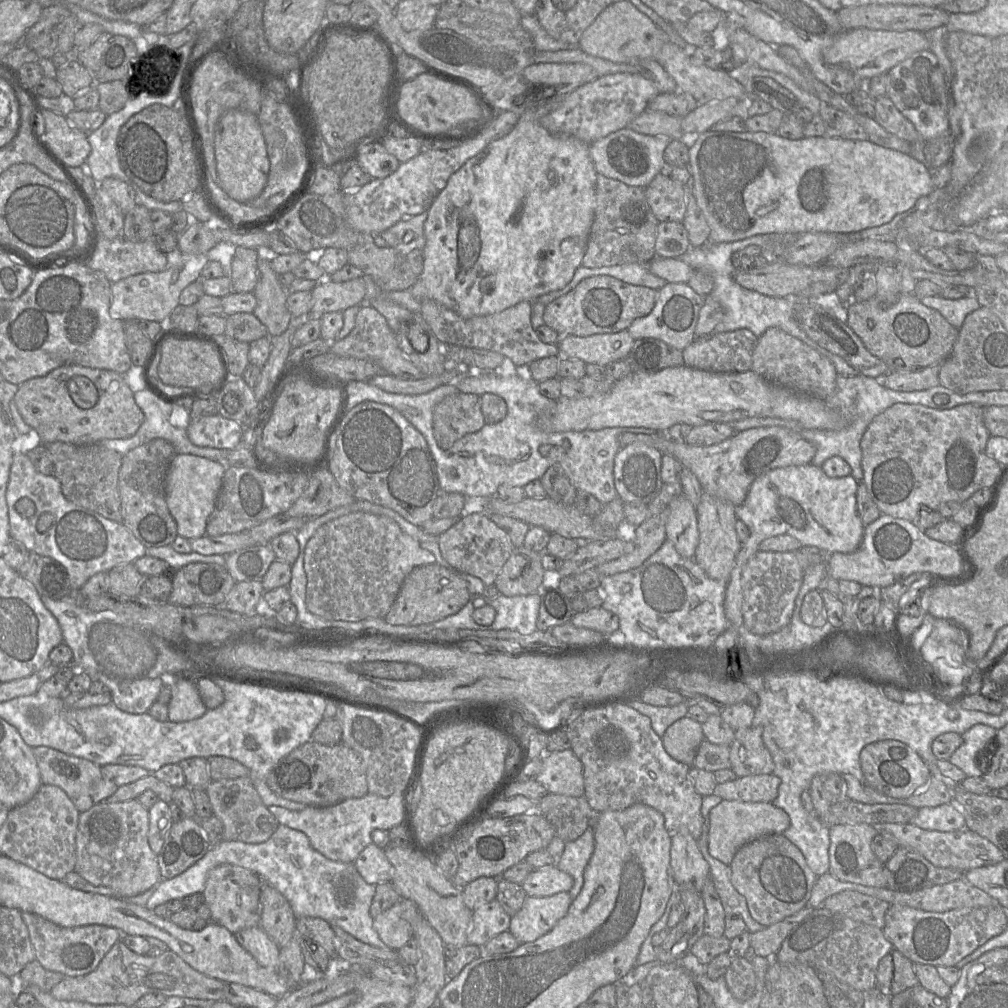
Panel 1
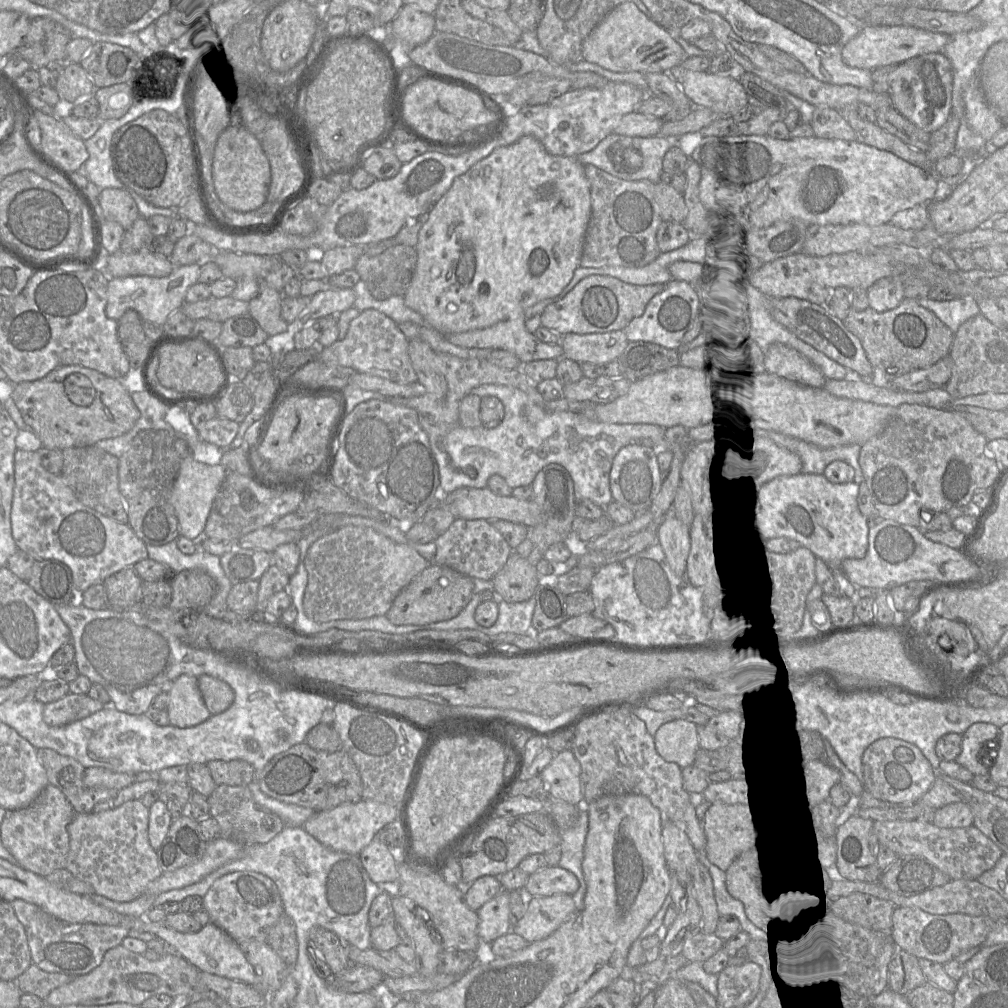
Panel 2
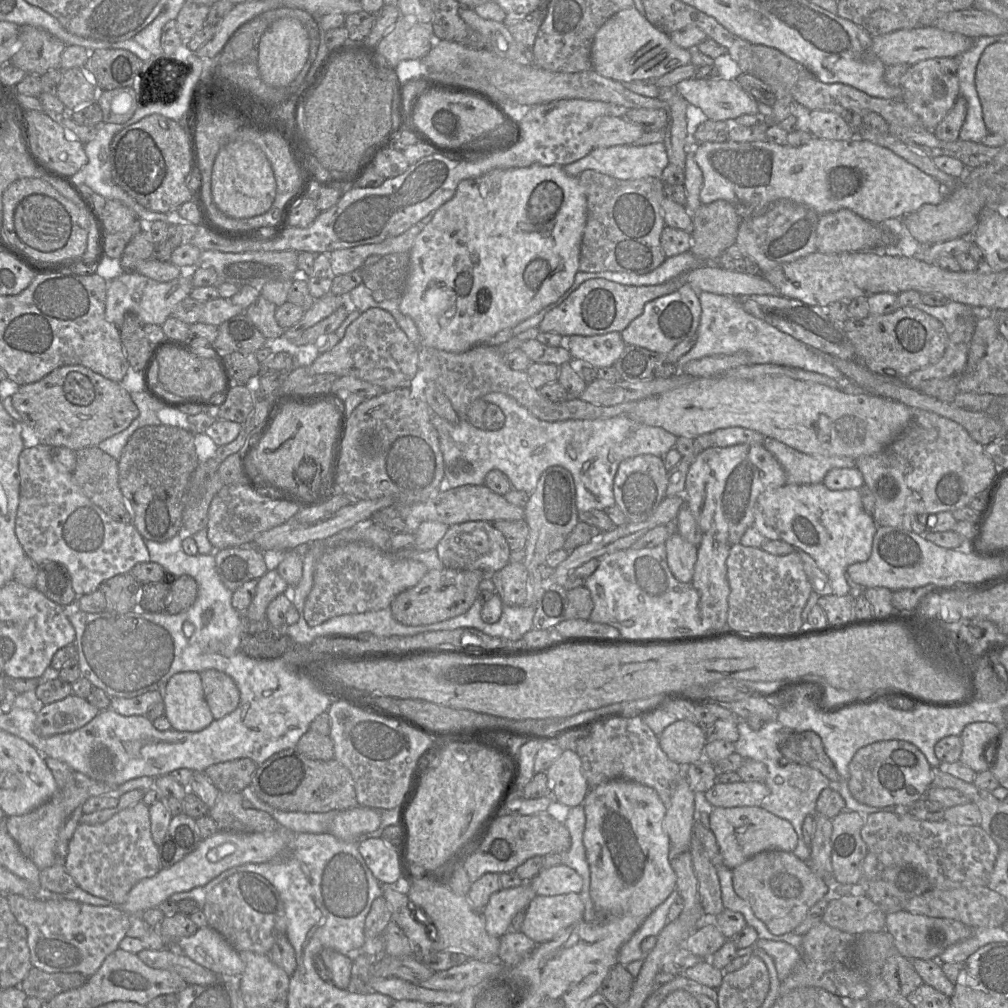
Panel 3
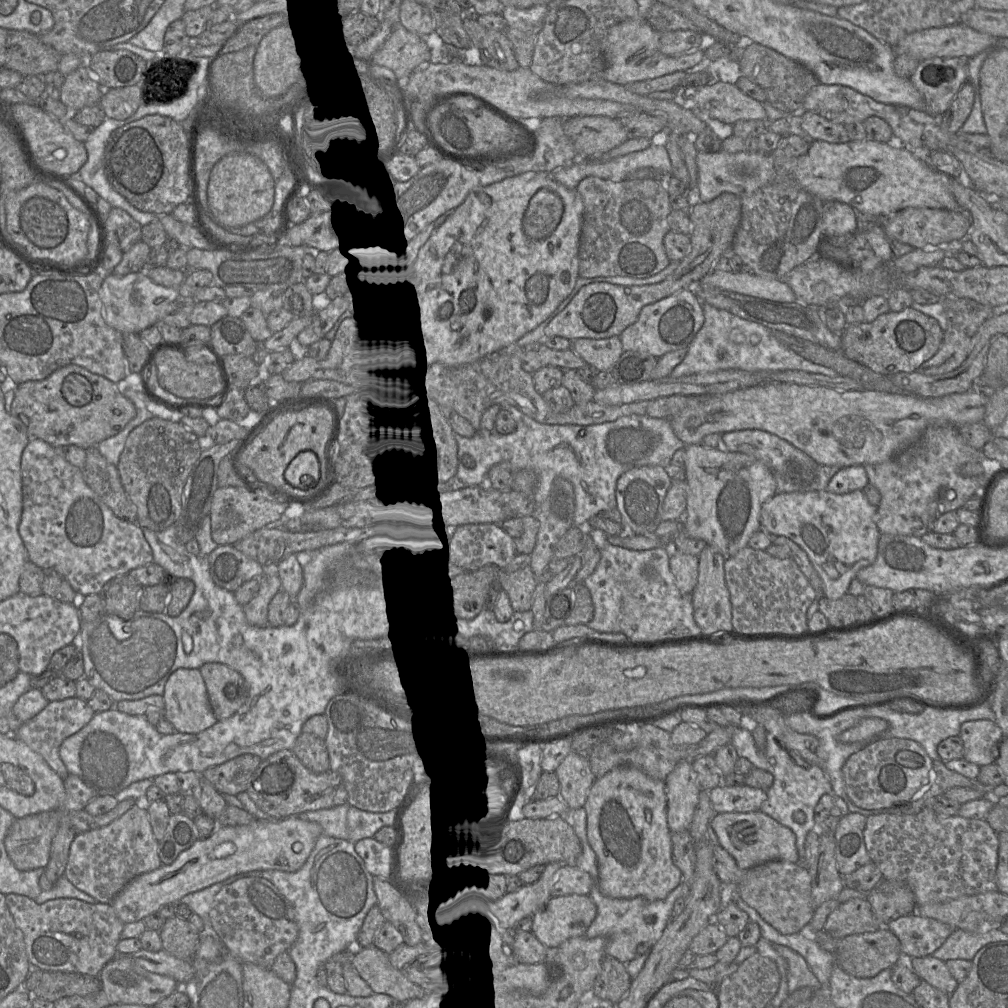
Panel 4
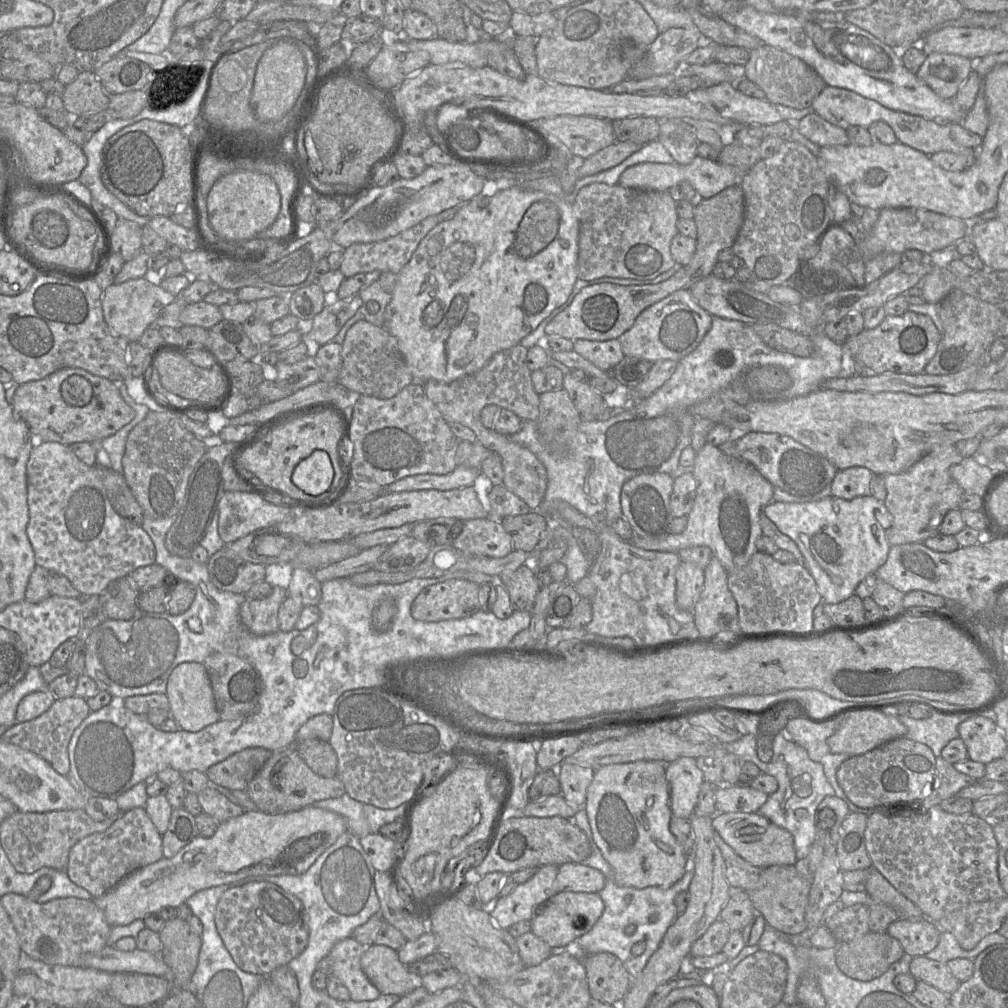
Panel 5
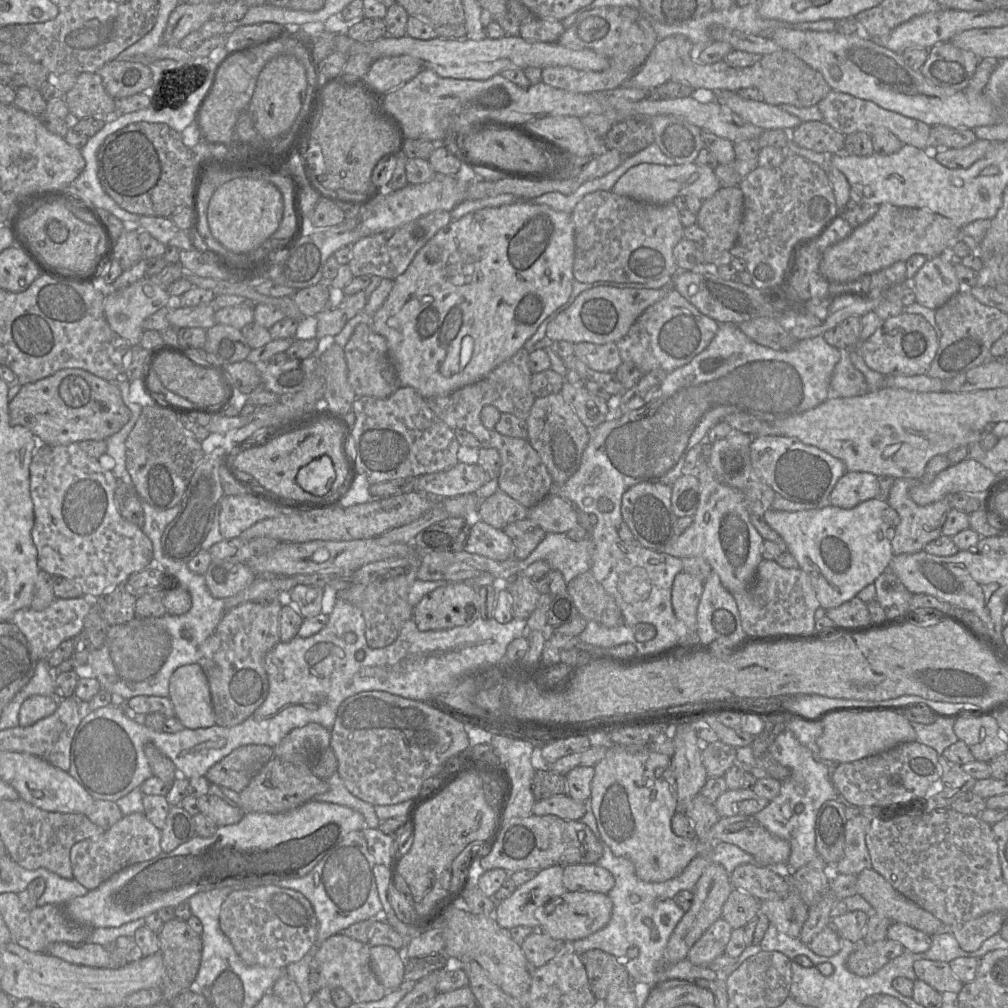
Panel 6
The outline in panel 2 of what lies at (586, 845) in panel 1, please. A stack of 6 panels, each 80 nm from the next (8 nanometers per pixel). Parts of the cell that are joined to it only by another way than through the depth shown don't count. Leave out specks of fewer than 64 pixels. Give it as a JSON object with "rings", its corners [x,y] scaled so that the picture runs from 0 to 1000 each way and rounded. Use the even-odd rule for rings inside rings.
{"rings":[[[574,800],[574,811],[571,817],[563,822],[556,823],[557,828],[557,852],[554,859],[567,865],[574,874],[574,881],[568,892],[571,899],[571,904],[579,902],[579,891],[581,887],[581,875],[577,862],[579,852],[580,833],[584,822],[583,806],[578,801]]]}

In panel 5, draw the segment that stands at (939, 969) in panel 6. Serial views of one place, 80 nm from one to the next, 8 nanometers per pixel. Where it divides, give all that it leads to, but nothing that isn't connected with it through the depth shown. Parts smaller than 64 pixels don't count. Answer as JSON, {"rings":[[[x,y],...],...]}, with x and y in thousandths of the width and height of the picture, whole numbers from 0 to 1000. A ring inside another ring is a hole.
{"rings":[[[918,948],[906,949],[903,953],[903,966],[910,973],[916,973],[939,986],[945,986],[953,975],[938,955]]]}

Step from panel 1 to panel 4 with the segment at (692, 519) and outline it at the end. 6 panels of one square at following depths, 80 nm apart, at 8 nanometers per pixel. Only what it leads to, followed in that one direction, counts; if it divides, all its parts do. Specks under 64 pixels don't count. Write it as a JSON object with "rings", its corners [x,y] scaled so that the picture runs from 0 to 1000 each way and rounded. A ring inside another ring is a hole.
{"rings":[[[669,538],[659,542],[664,548],[664,562],[677,589],[687,589],[692,575],[693,554],[672,546]]]}

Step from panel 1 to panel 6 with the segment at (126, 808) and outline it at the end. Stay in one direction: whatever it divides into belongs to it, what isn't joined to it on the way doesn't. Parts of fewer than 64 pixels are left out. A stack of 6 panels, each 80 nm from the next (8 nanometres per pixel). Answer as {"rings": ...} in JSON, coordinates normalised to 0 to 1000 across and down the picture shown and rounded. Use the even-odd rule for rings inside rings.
{"rings":[[[143,807],[122,810],[99,829],[84,832],[71,839],[69,855],[72,872],[87,884],[93,883],[118,864],[155,851],[161,846],[159,835],[160,824]]]}

